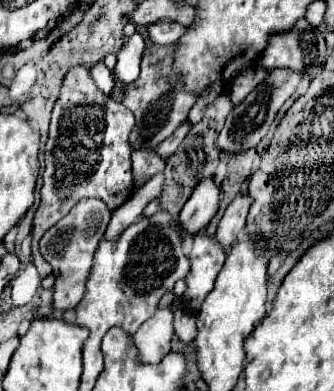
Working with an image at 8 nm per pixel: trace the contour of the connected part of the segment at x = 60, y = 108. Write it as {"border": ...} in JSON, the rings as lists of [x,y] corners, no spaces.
{"border":[[[74,66],[62,82],[60,96],[52,110],[50,136],[44,148],[46,168],[42,174],[42,200],[34,216],[32,256],[38,274],[48,276],[50,264],[42,258],[38,242],[42,234],[62,220],[72,206],[82,198],[100,198],[110,210],[116,210],[134,192],[132,166],[130,166],[130,130],[134,128],[134,114],[122,104],[114,102],[108,94],[98,90],[90,70]]]}

